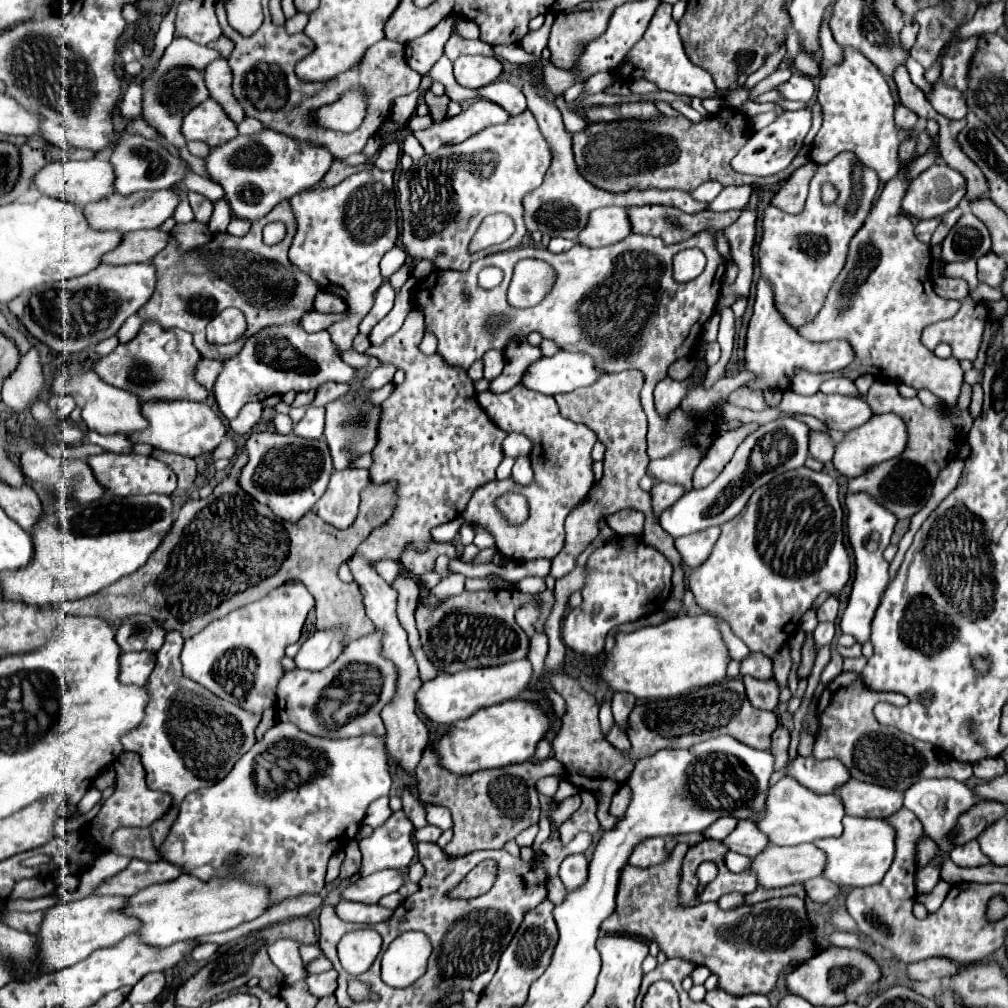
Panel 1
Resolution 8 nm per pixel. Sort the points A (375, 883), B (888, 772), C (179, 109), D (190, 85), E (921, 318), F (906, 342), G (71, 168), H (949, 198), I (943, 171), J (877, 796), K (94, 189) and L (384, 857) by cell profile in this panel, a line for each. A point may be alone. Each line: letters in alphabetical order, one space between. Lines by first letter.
A
B
C D
E F
G K
H I
J
L

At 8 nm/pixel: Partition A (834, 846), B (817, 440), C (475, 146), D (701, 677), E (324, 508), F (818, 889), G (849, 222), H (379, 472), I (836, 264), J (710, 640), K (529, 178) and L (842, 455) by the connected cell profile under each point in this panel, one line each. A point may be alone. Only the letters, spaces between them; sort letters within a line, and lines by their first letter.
A
B
C K
D J
E
F
G I
H
L

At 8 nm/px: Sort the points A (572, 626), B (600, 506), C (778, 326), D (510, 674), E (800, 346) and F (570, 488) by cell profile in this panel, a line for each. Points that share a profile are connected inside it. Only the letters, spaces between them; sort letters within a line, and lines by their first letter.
A
B
C E
D
F

